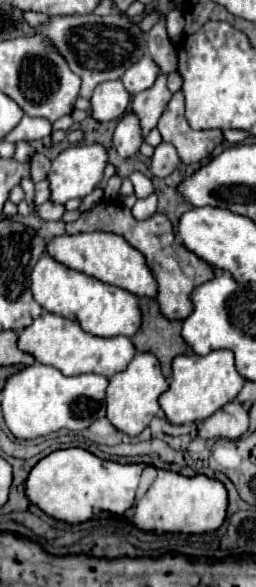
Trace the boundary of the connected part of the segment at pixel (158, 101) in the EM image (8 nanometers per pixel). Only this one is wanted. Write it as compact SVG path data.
M161 74L149 90L143 90L133 96L131 112L139 118L143 138L147 138L147 134L157 126L169 100L171 100L171 92L165 84L165 74Z

